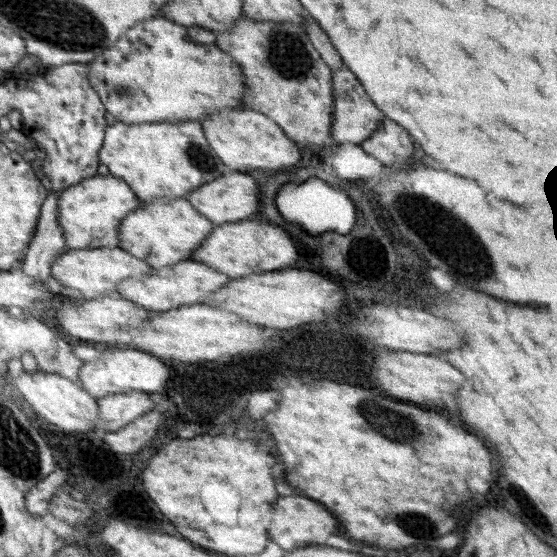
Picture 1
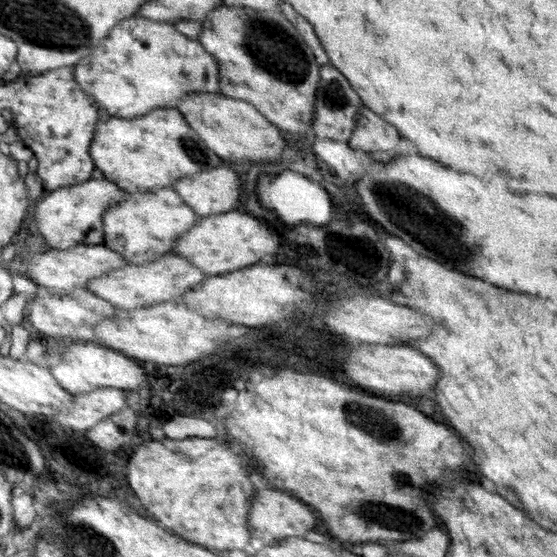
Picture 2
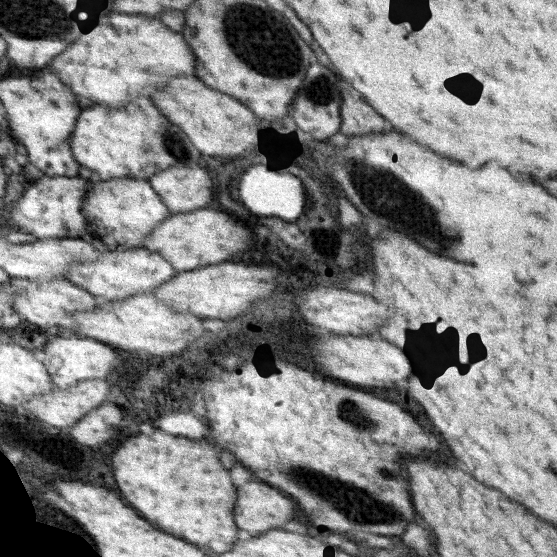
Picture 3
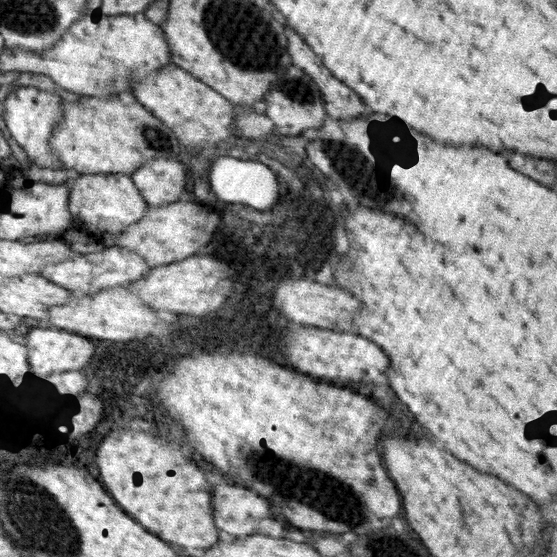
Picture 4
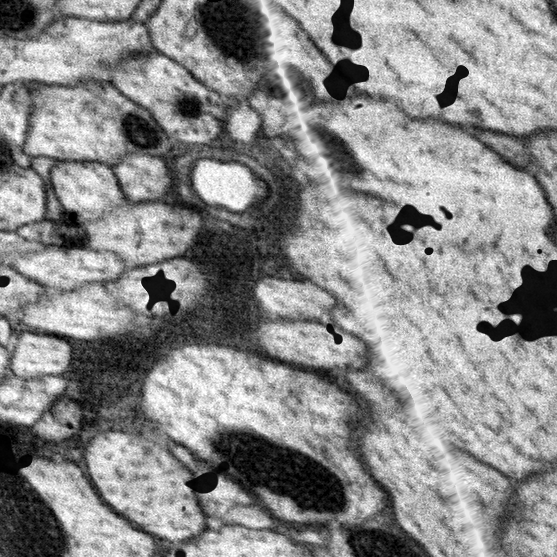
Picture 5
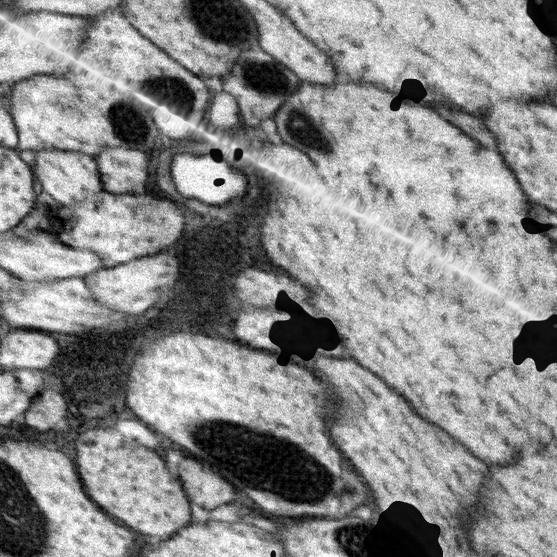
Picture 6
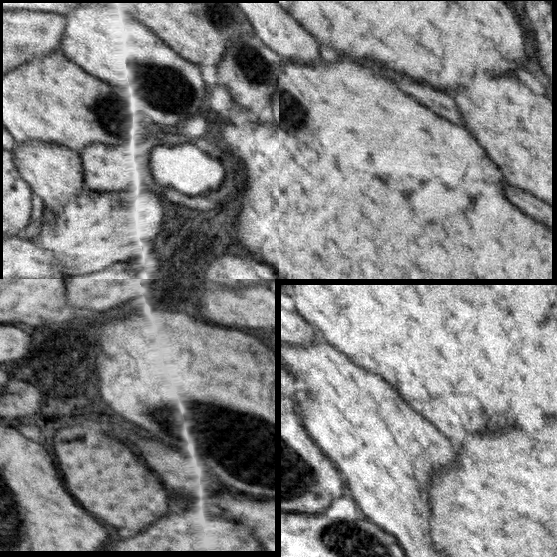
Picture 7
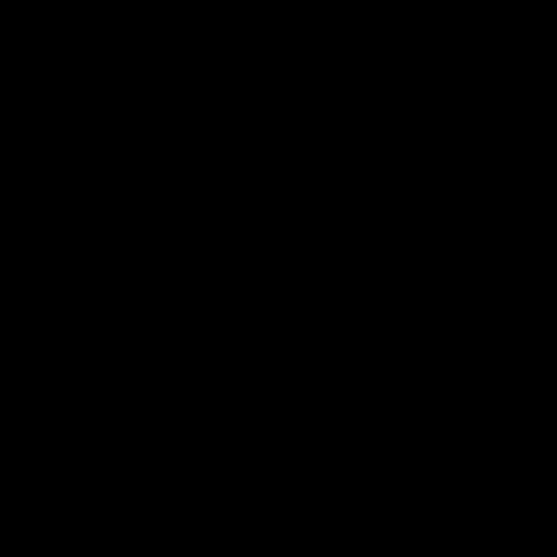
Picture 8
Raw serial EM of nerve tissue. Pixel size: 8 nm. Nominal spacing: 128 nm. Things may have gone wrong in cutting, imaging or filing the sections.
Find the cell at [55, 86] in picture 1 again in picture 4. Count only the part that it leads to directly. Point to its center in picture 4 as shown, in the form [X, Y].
[32, 117]

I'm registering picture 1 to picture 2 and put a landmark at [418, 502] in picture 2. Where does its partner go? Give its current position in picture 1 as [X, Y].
[417, 501]

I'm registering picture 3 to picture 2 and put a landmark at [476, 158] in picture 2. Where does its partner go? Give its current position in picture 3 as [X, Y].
[473, 155]

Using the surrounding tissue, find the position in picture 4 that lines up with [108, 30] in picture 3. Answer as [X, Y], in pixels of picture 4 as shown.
[110, 31]

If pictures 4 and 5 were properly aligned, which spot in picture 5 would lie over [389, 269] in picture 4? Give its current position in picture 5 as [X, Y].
[385, 267]

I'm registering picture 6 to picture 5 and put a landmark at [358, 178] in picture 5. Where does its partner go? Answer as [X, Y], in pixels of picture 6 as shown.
[356, 179]

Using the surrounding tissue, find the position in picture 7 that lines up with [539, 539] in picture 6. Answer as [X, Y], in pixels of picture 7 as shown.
[530, 547]

